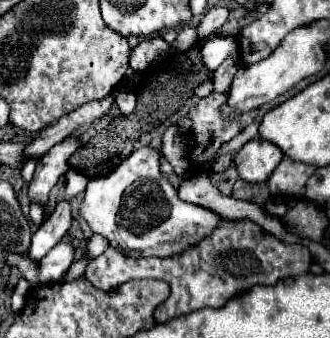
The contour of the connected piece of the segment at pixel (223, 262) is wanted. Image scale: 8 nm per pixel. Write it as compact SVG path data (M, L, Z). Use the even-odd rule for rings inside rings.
M250 220L222 222L208 238L204 238L196 248L180 256L170 258L130 258L122 256L118 248L108 248L102 256L94 258L86 268L86 278L100 290L114 290L128 280L164 280L170 284L170 296L162 302L154 318L158 322L168 322L176 316L190 314L202 308L222 308L230 298L250 290L256 284L276 284L282 278L310 274L312 256L304 244L284 244L276 238L264 236L260 226Z

